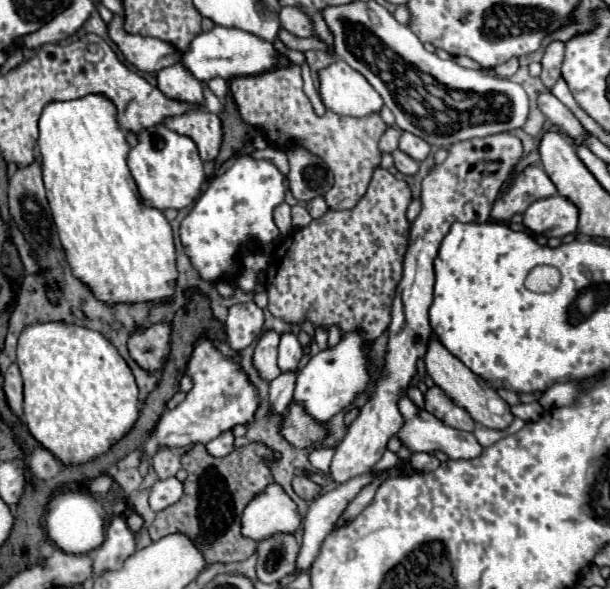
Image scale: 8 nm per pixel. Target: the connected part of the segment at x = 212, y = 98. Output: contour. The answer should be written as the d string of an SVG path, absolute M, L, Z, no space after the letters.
M204 85L204 105L206 105L206 109L208 109L210 113L220 113L220 109L222 109L220 99L208 89L208 85Z

